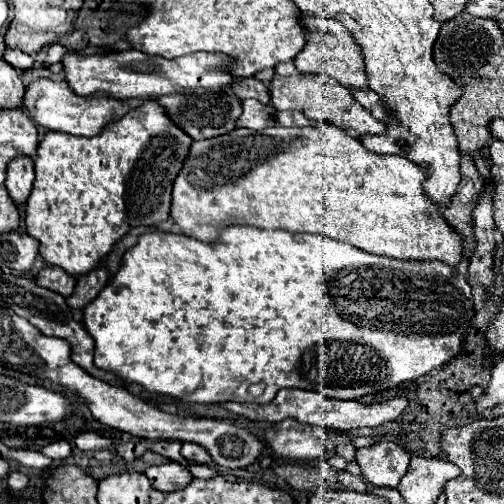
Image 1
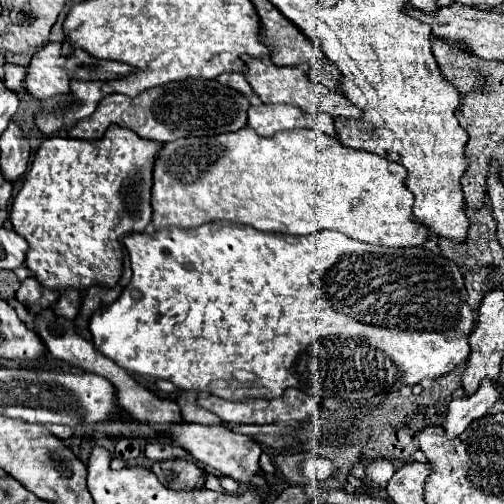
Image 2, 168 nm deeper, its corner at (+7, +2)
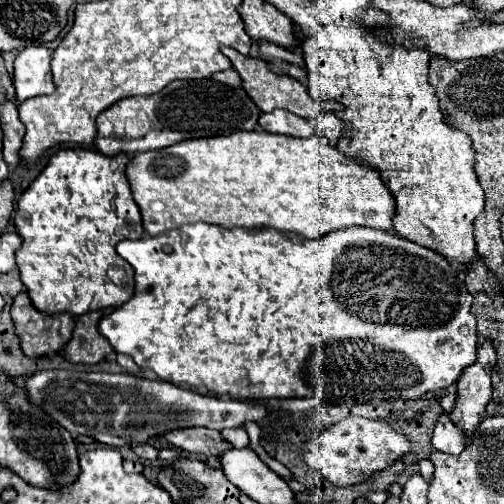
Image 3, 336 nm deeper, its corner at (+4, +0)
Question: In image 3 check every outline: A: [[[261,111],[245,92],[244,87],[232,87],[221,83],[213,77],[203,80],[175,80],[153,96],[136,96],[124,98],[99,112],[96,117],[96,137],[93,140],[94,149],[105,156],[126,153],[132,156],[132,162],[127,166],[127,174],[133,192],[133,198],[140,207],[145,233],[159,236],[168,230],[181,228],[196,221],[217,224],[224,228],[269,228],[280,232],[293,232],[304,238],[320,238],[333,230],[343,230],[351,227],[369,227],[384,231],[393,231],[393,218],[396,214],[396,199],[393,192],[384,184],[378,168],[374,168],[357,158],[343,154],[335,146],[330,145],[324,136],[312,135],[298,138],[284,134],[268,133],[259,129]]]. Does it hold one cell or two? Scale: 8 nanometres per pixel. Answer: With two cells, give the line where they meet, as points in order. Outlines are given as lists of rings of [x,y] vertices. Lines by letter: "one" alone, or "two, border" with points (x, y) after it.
A: two, border (257, 128), (236, 130), (228, 135), (183, 139), (172, 145), (142, 151), (132, 156)

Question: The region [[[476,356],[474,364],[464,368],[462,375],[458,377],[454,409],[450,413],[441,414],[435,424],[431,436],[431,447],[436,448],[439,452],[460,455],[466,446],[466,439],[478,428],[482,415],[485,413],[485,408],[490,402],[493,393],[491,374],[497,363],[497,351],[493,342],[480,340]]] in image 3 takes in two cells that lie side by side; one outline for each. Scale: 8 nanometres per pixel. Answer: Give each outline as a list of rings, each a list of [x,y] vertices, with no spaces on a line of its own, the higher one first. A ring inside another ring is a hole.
[[[480,340],[476,356],[474,364],[464,368],[458,377],[456,404],[449,413],[452,422],[460,426],[468,438],[478,428],[493,393],[491,374],[497,363],[493,342]]]
[[[443,413],[435,424],[431,436],[431,447],[439,452],[460,455],[466,446],[465,433],[450,419],[449,413]]]

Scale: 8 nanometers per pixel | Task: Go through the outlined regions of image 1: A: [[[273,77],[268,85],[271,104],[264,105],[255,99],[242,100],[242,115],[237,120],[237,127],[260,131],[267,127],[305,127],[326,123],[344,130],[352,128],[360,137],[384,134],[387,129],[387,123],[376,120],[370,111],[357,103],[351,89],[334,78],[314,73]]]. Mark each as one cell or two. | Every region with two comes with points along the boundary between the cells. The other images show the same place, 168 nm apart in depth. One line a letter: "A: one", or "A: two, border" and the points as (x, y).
A: two, border (272, 104), (275, 109), (279, 110), (301, 111), (316, 123)

